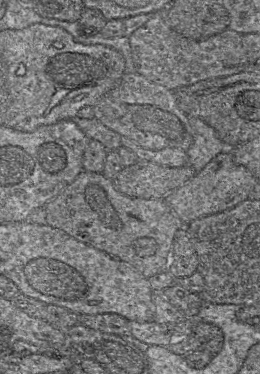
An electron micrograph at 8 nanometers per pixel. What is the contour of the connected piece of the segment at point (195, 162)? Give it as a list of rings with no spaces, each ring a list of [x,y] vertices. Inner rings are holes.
[[[188,117],[193,140],[186,150],[188,164],[196,171],[202,170],[215,156],[224,152],[226,145],[218,138],[214,129],[202,119]]]

